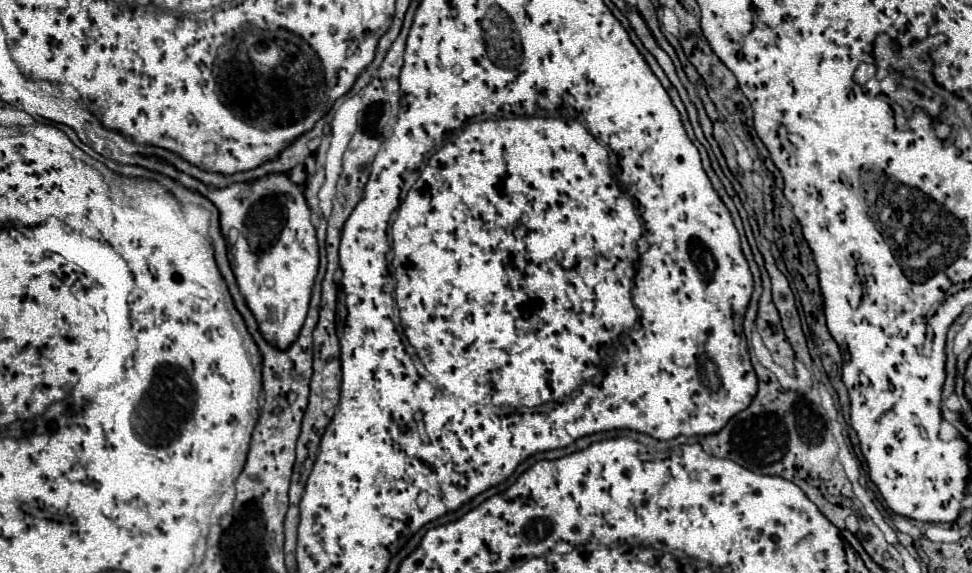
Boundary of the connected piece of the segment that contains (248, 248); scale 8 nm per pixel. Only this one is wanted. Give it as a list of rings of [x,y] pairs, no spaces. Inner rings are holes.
[[[178,170],[174,172],[174,180],[188,190],[202,194],[220,210],[222,234],[228,234],[230,228],[236,228],[240,238],[246,238],[246,244],[242,240],[238,244],[248,254],[238,254],[236,250],[234,260],[230,262],[238,288],[244,294],[246,304],[252,310],[258,330],[266,342],[280,350],[290,348],[306,320],[310,292],[318,272],[318,242],[316,230],[310,222],[310,208],[306,206],[304,198],[304,186],[294,184],[284,174],[270,174],[256,182],[212,190]]]

